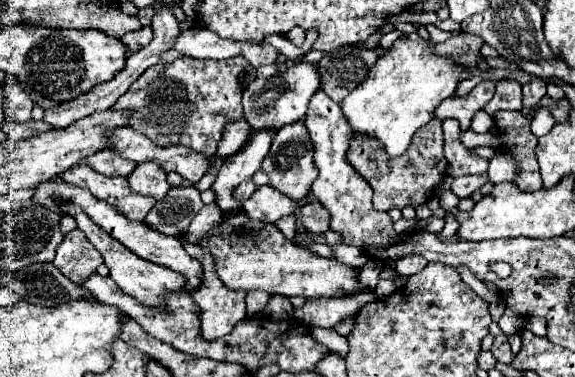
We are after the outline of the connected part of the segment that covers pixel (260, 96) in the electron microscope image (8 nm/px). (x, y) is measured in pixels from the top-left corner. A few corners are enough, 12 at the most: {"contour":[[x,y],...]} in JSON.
{"contour":[[297,62],[241,104],[251,128],[279,130],[305,116],[321,80],[315,62]]}

